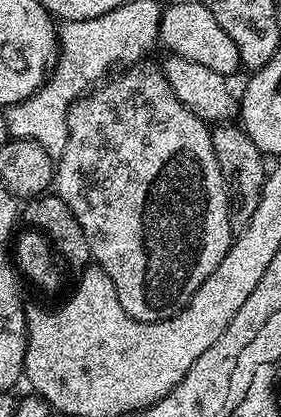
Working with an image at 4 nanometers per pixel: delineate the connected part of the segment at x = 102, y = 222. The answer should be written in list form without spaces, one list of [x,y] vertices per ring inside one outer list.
[[[140,60],[126,65],[118,78],[110,77],[102,81],[96,88],[90,89],[81,95],[72,106],[65,118],[67,128],[67,144],[63,148],[61,157],[56,159],[55,193],[58,198],[71,208],[71,212],[79,220],[79,228],[83,228],[83,236],[87,236],[89,253],[92,261],[111,276],[111,284],[115,284],[115,292],[119,296],[119,304],[135,320],[140,322],[158,322],[179,313],[184,306],[189,304],[191,296],[215,272],[219,260],[227,256],[229,246],[235,234],[229,224],[229,203],[231,201],[225,181],[219,168],[219,160],[213,151],[213,136],[210,127],[195,112],[191,112],[175,96],[171,84],[167,84],[164,69],[160,65],[152,66],[147,60]]]

